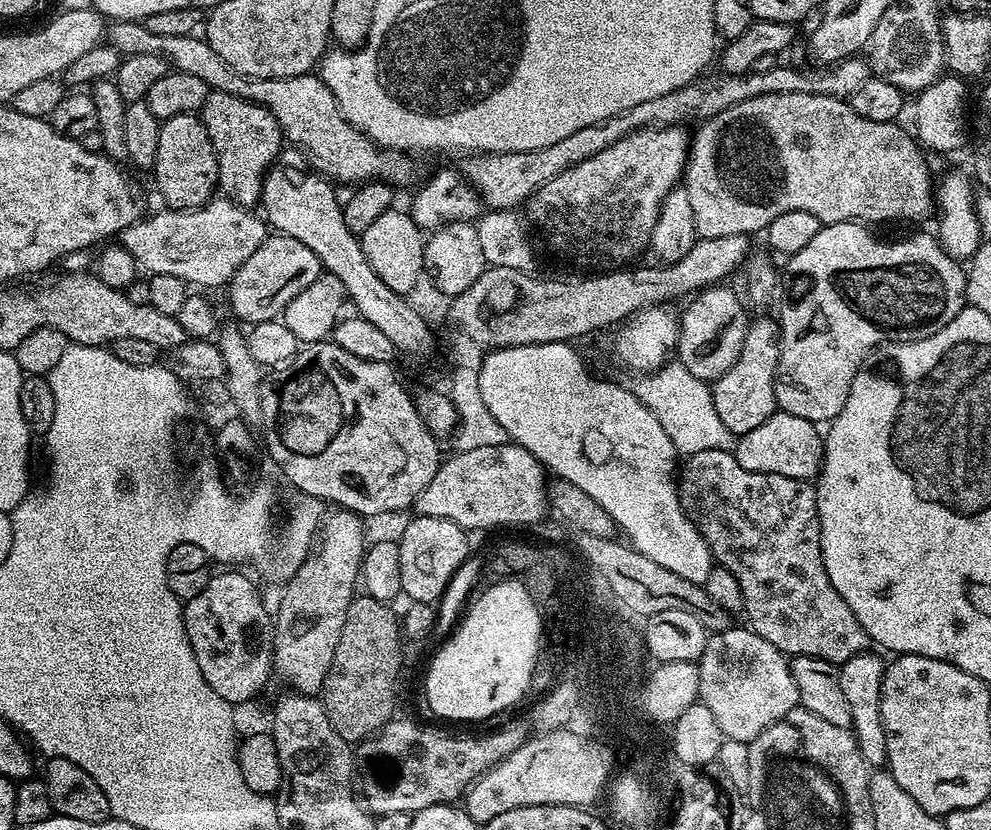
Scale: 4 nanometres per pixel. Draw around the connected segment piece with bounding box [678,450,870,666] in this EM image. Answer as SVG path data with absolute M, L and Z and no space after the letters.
M698 450L698 454L687 457L683 461L682 467L678 472L678 487L680 489L680 505L682 510L690 518L690 522L696 527L702 534L702 538L706 542L706 546L712 551L712 559L717 565L726 570L730 570L730 574L734 574L734 578L738 578L738 586L742 586L742 598L744 599L744 612L746 617L748 616L747 623L750 625L752 631L758 633L762 638L766 638L766 642L771 642L773 646L778 646L778 650L784 653L785 656L791 658L794 656L813 656L819 660L825 660L834 665L845 664L850 658L854 658L858 654L869 651L870 641L866 630L862 630L862 626L858 622L858 618L854 618L854 610L850 610L850 606L846 606L846 602L842 598L842 594L838 594L838 590L834 590L834 582L830 582L830 578L826 574L826 566L822 562L822 546L820 545L820 523L818 522L818 502L816 501L816 489L809 481L795 480L794 478L786 478L782 474L762 474L761 472L755 472L754 470L746 470L743 466L738 466L735 455L728 450Z

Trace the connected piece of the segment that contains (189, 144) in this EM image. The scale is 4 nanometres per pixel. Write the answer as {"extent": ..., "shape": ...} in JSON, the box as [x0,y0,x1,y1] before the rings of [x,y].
{"extent":[154,114,220,210],"shape":[[[178,114],[161,123],[154,175],[161,198],[172,210],[201,208],[217,195],[220,182],[218,162],[210,134],[206,134],[206,126],[199,115]]]}

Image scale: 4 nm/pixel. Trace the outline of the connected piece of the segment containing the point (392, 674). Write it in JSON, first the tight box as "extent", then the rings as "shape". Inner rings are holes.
{"extent":[322,594,402,742],"shape":[[[360,594],[346,610],[342,638],[334,650],[334,662],[324,679],[322,703],[334,730],[349,742],[371,737],[393,719],[396,708],[396,679],[400,676],[402,624],[392,613],[391,603]]]}

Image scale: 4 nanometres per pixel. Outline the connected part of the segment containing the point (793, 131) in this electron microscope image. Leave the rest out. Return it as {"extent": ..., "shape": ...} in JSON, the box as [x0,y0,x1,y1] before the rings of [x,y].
{"extent":[682,92,934,239],"shape":[[[791,92],[790,94],[762,94],[758,98],[750,98],[741,104],[735,104],[730,110],[718,114],[714,118],[703,121],[700,128],[690,140],[688,150],[688,166],[684,169],[682,187],[690,194],[690,206],[694,210],[694,226],[699,239],[726,238],[728,234],[763,233],[778,218],[778,214],[786,214],[789,210],[807,210],[820,220],[821,225],[841,224],[842,222],[859,222],[865,226],[884,224],[887,220],[924,220],[934,212],[934,180],[928,169],[929,157],[922,151],[915,135],[908,132],[896,122],[870,122],[870,118],[862,118],[854,114],[851,103],[839,96],[823,96],[809,92]]]}

